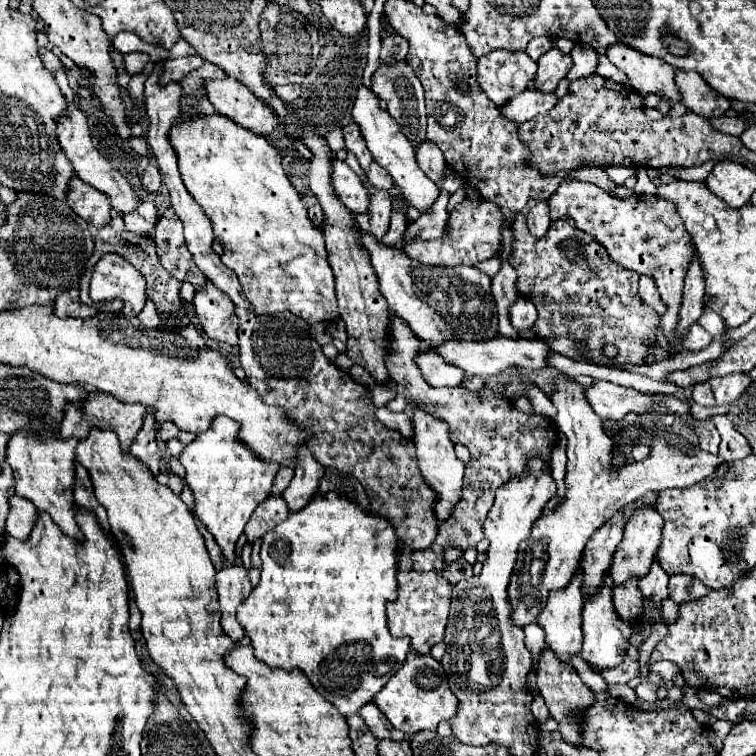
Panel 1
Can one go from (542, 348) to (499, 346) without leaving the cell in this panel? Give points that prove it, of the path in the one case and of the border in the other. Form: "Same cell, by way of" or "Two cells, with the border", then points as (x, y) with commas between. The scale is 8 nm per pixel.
Same cell, by way of (520, 349)

